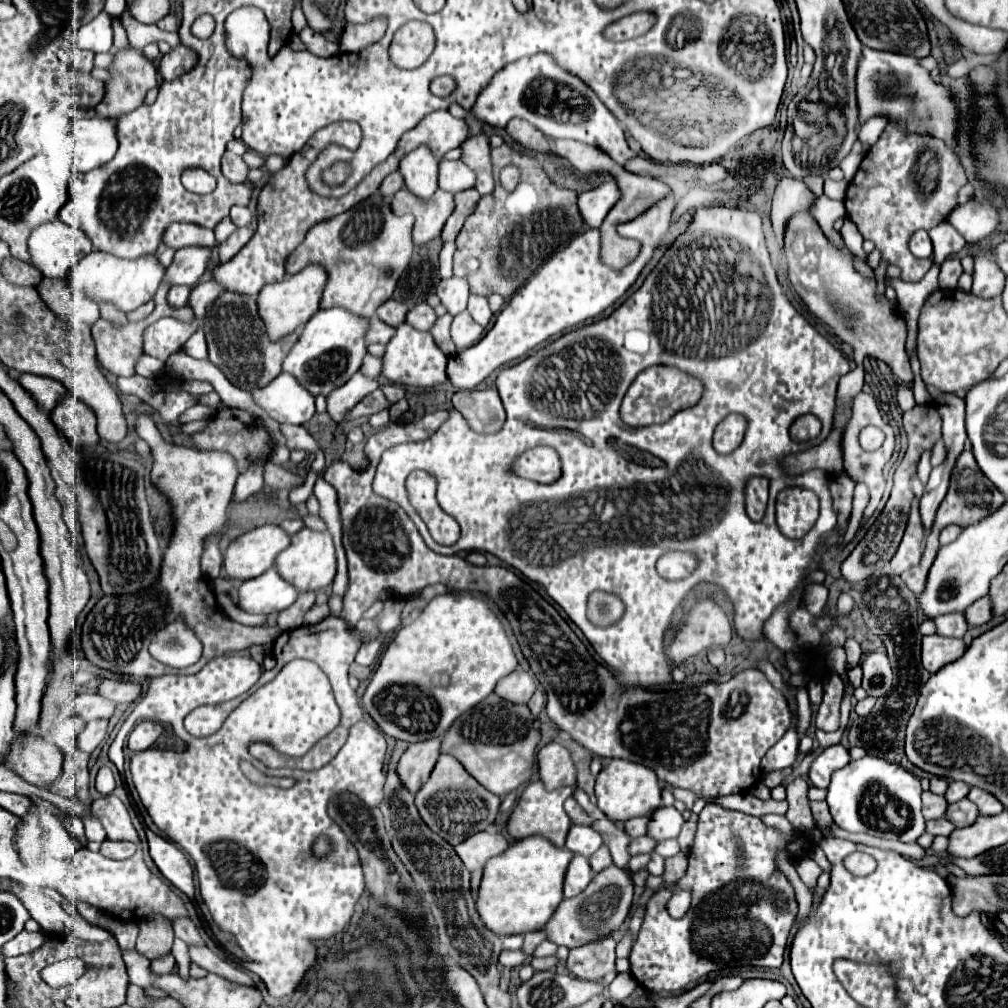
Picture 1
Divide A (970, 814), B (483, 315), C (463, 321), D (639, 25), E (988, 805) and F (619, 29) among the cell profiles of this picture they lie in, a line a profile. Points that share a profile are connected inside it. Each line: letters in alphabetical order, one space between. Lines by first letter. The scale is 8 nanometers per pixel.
A
B
C
D F
E

